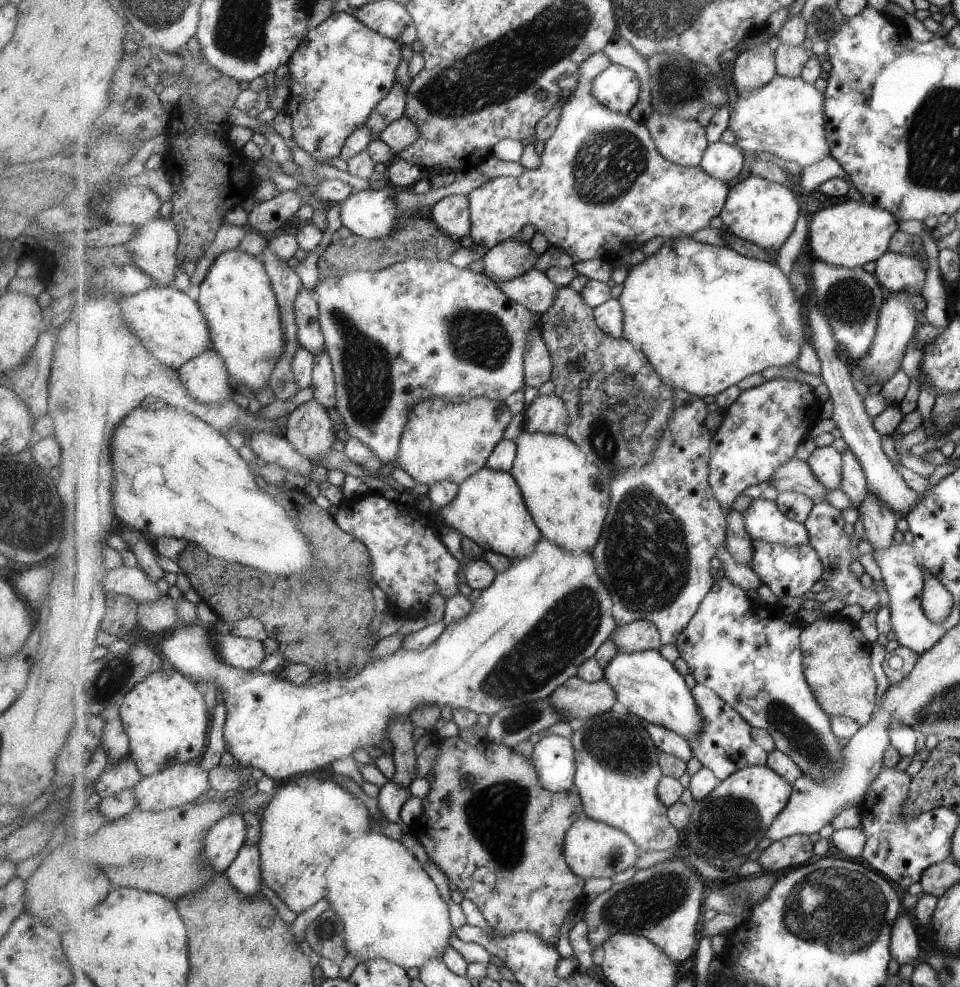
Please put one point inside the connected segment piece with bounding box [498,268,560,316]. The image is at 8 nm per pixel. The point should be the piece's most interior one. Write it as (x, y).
(537, 291)

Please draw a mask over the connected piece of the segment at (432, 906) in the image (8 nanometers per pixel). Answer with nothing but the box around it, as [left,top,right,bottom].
[327,833,455,970]

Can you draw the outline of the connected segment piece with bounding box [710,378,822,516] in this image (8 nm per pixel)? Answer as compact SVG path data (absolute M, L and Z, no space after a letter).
M775 378L757 388L743 391L737 400L724 410L724 421L713 433L710 484L727 516L732 510L731 505L737 500L737 496L741 496L743 490L762 482L769 482L779 466L795 458L799 444L808 438L809 430L821 419L821 413L822 405L819 403L818 396L815 396L815 388L785 378Z

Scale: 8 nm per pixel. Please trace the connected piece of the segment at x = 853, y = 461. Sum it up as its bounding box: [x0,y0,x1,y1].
[841,447,868,508]

